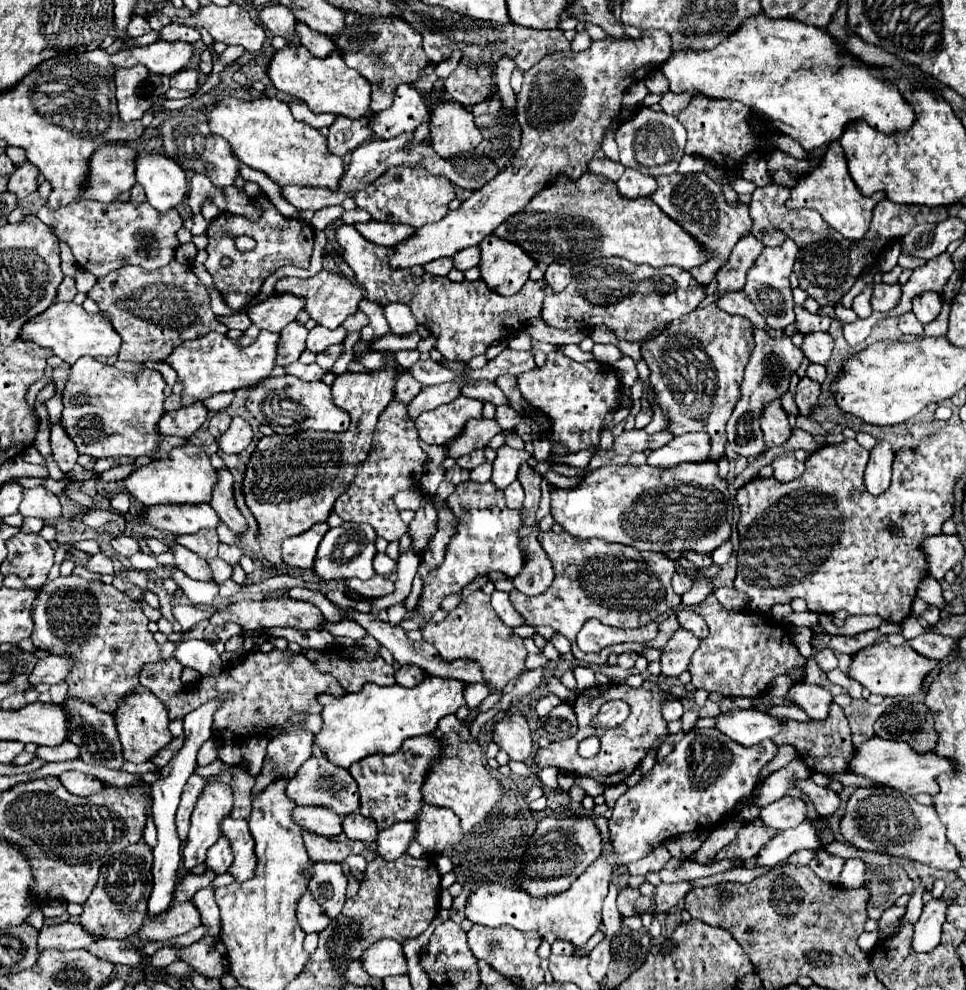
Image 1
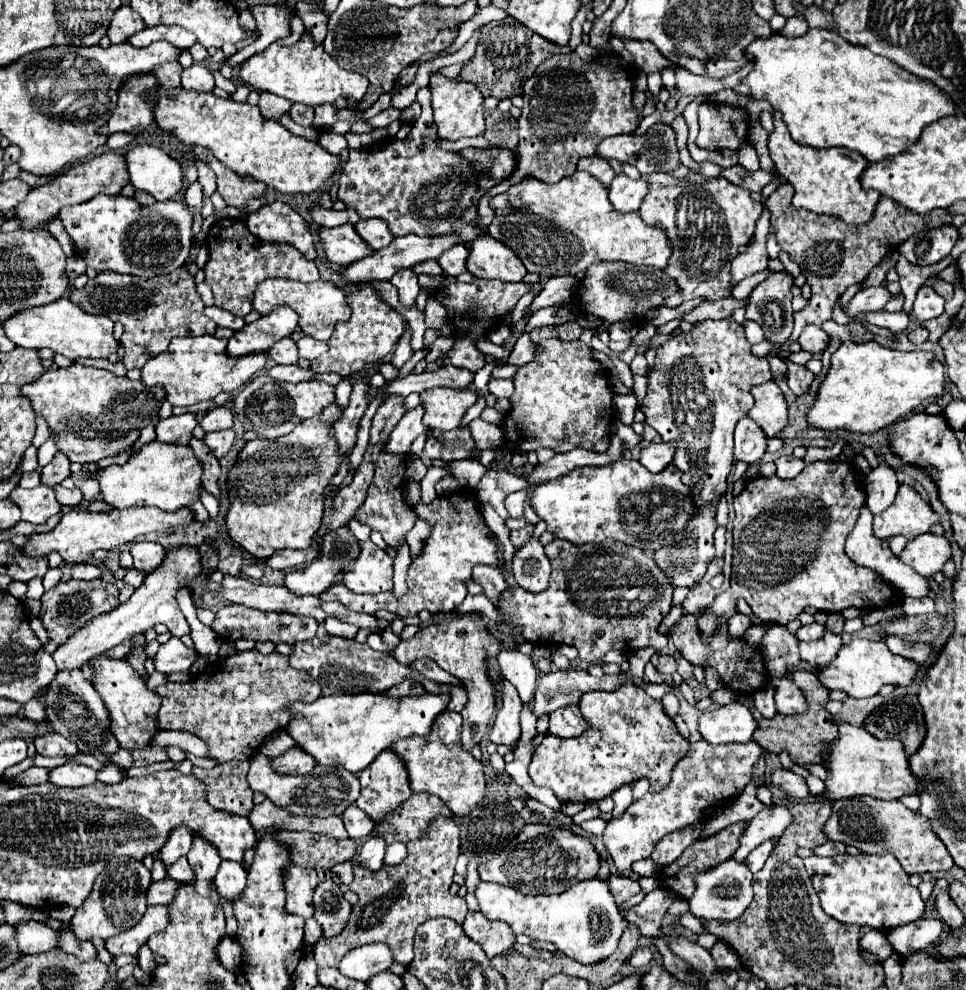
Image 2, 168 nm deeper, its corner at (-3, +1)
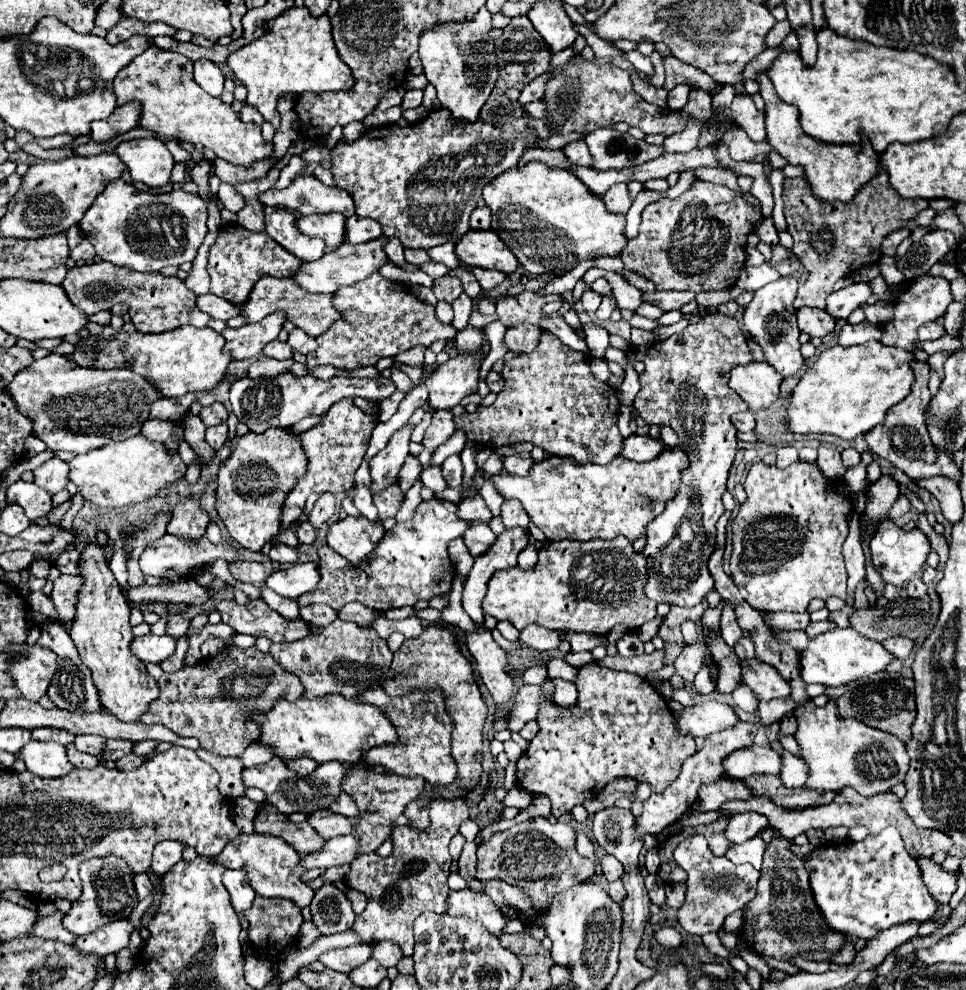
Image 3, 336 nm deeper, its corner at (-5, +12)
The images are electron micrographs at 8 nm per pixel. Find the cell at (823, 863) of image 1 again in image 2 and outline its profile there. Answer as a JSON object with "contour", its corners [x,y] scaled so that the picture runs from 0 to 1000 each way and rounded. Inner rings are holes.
{"contour":[[[922,862],[912,864],[866,864],[866,866],[835,866],[833,878],[848,904],[852,920],[869,932],[885,932],[900,938],[920,940],[931,934],[955,928],[958,908],[951,898],[941,892],[941,884]]]}

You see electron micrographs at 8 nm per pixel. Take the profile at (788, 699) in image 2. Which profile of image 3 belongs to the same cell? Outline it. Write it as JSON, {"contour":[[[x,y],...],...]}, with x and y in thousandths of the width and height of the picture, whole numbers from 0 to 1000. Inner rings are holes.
{"contour":[[[782,665],[775,669],[767,669],[767,675],[769,691],[773,691],[784,701],[786,707],[815,705],[819,701],[817,691],[813,691],[813,685],[798,671],[792,671]]]}

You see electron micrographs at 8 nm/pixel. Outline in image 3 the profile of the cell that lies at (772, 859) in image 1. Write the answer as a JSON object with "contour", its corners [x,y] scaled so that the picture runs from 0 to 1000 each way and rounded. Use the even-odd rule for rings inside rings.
{"contour":[[[782,844],[769,853],[763,853],[759,857],[753,859],[753,867],[761,873],[769,873],[775,871],[780,877],[788,877],[788,867],[790,867],[790,859],[792,859],[792,851],[788,844]]]}

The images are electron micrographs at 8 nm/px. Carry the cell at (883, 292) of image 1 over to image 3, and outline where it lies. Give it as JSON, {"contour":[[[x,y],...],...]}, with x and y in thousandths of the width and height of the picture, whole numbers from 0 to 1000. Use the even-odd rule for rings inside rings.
{"contour":[[[881,287],[873,293],[862,295],[856,301],[856,315],[862,321],[879,321],[879,317],[891,307],[900,305],[902,299],[904,299],[904,293],[900,287]]]}

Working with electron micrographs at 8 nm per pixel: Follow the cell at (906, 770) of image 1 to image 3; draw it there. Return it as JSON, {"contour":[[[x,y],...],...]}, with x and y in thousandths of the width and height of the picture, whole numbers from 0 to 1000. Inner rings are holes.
{"contour":[[[862,707],[850,715],[842,709],[825,715],[823,745],[829,754],[831,768],[837,774],[837,788],[833,790],[833,796],[848,800],[869,800],[881,794],[893,804],[904,804],[910,800],[920,800],[927,792],[937,788],[941,774],[937,752],[929,747],[929,743],[908,739],[889,727],[873,725]]]}

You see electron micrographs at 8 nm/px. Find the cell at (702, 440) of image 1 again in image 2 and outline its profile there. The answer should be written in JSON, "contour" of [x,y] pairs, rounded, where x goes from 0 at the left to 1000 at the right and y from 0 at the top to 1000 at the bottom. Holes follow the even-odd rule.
{"contour":[[[672,447],[670,452],[664,454],[659,466],[674,478],[684,478],[695,468],[697,458],[699,458],[699,447],[682,447],[682,449]]]}

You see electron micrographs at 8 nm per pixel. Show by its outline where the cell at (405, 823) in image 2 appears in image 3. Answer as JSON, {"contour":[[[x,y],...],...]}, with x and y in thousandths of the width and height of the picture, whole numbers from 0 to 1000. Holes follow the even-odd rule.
{"contour":[[[363,774],[359,778],[359,784],[357,784],[353,796],[363,806],[367,806],[367,810],[374,818],[374,828],[370,832],[370,846],[374,848],[372,861],[388,861],[405,844],[411,824],[415,824],[419,820],[423,810],[428,810],[440,802],[440,792],[442,790],[436,784],[419,786],[419,784],[411,784],[411,782],[384,780],[382,776],[370,776],[370,774]]]}

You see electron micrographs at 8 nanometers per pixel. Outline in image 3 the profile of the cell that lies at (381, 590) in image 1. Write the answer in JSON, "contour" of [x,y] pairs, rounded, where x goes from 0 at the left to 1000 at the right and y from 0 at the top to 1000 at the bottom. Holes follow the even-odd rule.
{"contour":[[[355,523],[349,529],[345,529],[339,537],[339,549],[357,562],[365,574],[372,574],[386,554],[394,547],[399,541],[399,535],[394,527],[382,527],[380,523]]]}

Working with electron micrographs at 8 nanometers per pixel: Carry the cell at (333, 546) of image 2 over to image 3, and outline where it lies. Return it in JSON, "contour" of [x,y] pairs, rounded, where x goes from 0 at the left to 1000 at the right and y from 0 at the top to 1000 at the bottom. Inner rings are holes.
{"contour":[[[314,568],[314,570],[301,570],[299,574],[283,578],[276,584],[276,592],[295,604],[307,606],[316,598],[322,598],[324,594],[328,594],[330,586],[332,586],[332,580],[328,578],[328,570]]]}

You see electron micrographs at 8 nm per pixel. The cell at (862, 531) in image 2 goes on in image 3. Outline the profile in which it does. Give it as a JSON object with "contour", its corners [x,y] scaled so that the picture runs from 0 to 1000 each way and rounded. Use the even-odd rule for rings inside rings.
{"contour":[[[887,469],[883,473],[877,473],[875,477],[875,487],[881,491],[883,499],[889,499],[889,497],[895,497],[898,491],[900,491],[900,485],[898,485],[898,473],[893,469]]]}

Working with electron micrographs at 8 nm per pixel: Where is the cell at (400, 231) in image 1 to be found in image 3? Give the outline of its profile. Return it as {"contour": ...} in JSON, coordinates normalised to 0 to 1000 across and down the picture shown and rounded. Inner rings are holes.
{"contour":[[[363,218],[359,220],[359,244],[361,246],[376,246],[382,242],[388,242],[390,238],[394,238],[394,228],[390,226],[390,222],[382,222],[382,220],[374,220],[374,218]]]}

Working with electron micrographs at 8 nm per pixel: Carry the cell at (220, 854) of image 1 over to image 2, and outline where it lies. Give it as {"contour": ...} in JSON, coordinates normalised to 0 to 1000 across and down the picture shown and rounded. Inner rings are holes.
{"contour":[[[229,870],[229,876],[223,886],[223,896],[227,904],[235,910],[245,910],[256,896],[256,880],[249,872],[243,870]]]}

